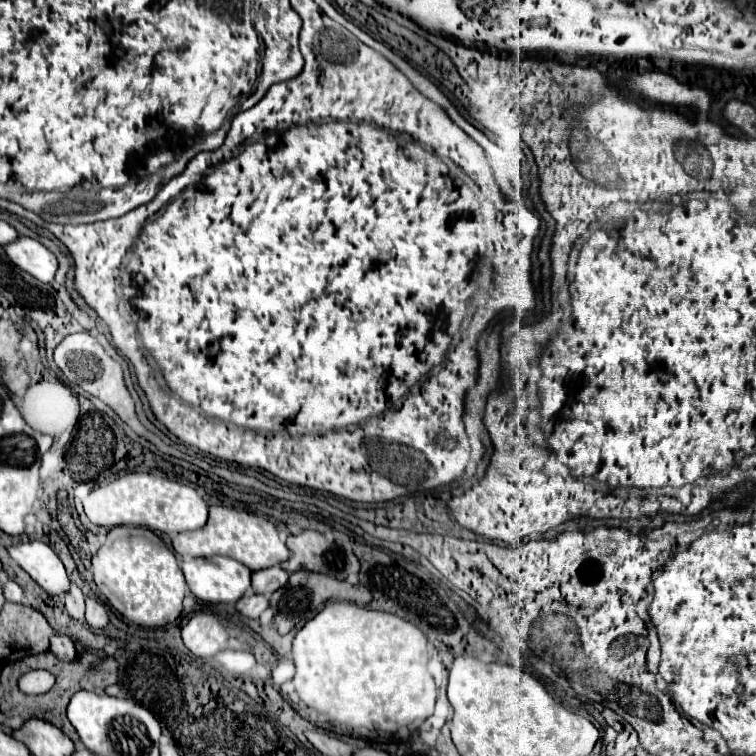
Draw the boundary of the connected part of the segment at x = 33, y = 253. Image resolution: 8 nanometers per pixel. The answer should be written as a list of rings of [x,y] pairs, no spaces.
[[[19,235],[19,241],[13,241],[11,245],[1,245],[7,253],[7,257],[25,273],[33,275],[41,283],[51,283],[57,271],[57,259],[55,255],[43,247],[39,241]]]

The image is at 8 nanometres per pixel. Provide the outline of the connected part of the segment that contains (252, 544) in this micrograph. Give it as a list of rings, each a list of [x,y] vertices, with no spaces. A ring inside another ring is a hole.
[[[213,505],[209,507],[209,521],[199,531],[185,531],[173,537],[173,549],[177,555],[191,555],[191,557],[213,557],[225,555],[235,561],[241,561],[251,571],[267,569],[279,565],[289,559],[287,545],[279,539],[275,525],[269,519],[257,517],[247,511],[237,511],[233,507]]]

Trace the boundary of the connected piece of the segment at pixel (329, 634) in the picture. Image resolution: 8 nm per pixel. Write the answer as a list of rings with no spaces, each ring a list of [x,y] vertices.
[[[349,601],[327,603],[323,611],[307,621],[295,635],[293,661],[297,667],[297,673],[293,677],[297,695],[303,703],[307,703],[307,707],[327,715],[329,723],[395,733],[399,727],[407,727],[415,719],[425,721],[433,715],[437,687],[431,673],[427,671],[427,639],[421,629],[397,615],[371,611]]]

